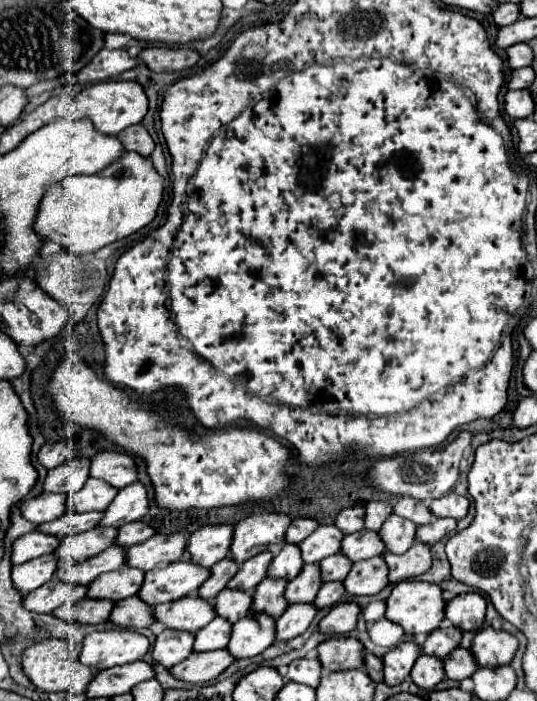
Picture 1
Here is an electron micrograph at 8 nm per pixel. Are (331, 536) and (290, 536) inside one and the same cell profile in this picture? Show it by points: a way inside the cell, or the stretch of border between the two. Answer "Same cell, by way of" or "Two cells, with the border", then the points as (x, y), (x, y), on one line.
Two cells, with the border (298, 545), (303, 539), (310, 537), (311, 533), (320, 525)

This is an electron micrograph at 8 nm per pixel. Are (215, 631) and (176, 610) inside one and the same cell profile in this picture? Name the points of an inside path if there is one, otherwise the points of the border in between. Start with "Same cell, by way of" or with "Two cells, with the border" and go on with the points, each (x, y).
Two cells, with the border (195, 634), (197, 634), (201, 629), (204, 629), (205, 625), (211, 623), (211, 621), (213, 621), (213, 619), (216, 616)

